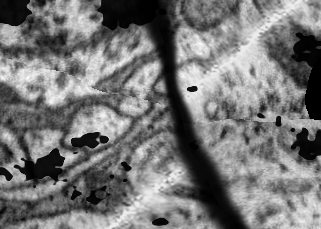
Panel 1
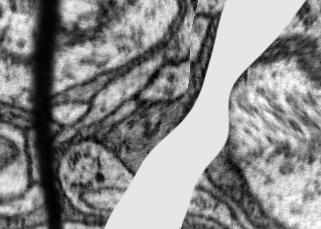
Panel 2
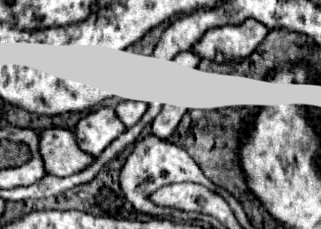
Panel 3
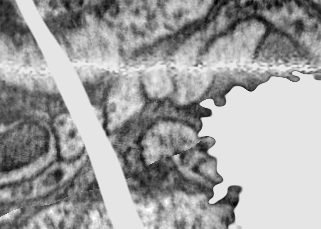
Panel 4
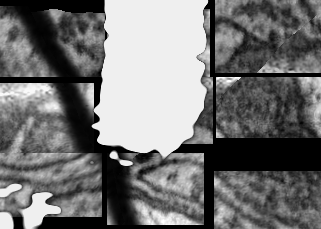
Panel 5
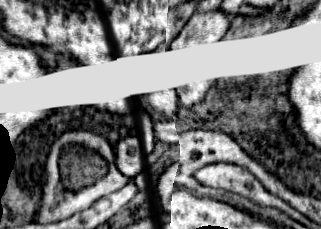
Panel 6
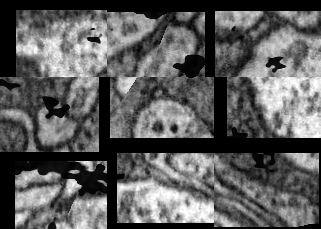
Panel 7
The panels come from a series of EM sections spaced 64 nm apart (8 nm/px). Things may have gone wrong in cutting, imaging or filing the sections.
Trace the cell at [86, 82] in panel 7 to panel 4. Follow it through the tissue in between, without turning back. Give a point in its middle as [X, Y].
[125, 102]

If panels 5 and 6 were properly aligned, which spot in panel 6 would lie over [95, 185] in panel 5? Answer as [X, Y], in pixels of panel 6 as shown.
[119, 224]

